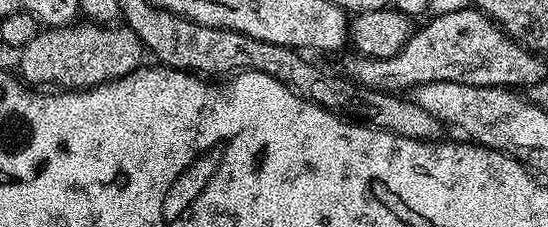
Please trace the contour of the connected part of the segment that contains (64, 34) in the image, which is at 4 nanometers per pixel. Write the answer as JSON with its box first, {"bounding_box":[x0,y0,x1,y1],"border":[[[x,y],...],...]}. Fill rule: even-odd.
{"bounding_box":[18,21,145,89],"border":[[[90,21],[80,22],[70,27],[48,27],[29,41],[18,52],[19,71],[22,82],[32,89],[86,89],[99,87],[102,83],[112,83],[144,66],[145,48],[143,42],[126,25],[96,25]]]}

